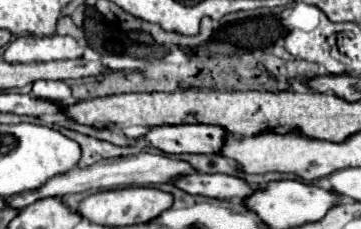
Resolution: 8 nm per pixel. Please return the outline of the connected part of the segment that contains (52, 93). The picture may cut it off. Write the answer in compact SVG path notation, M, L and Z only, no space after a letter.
M37 80L33 84L33 96L49 98L49 100L59 100L59 102L65 102L65 104L73 102L71 88L63 80Z

